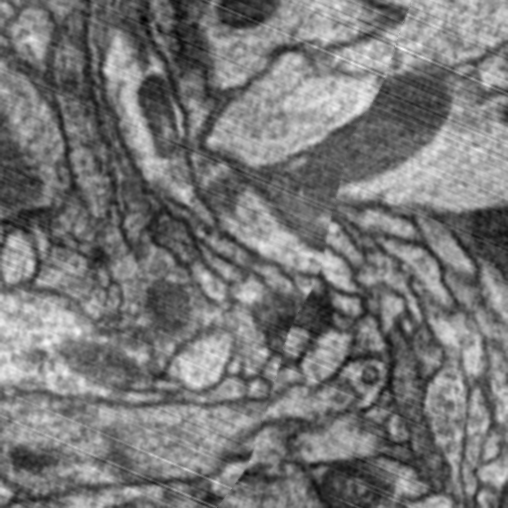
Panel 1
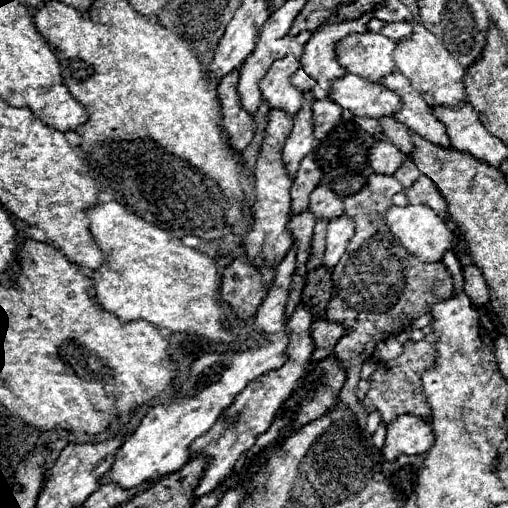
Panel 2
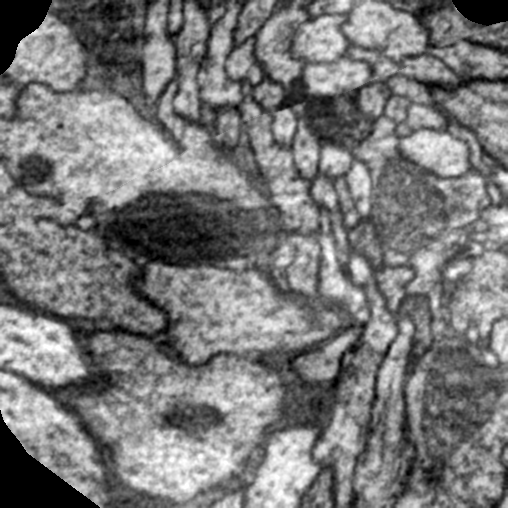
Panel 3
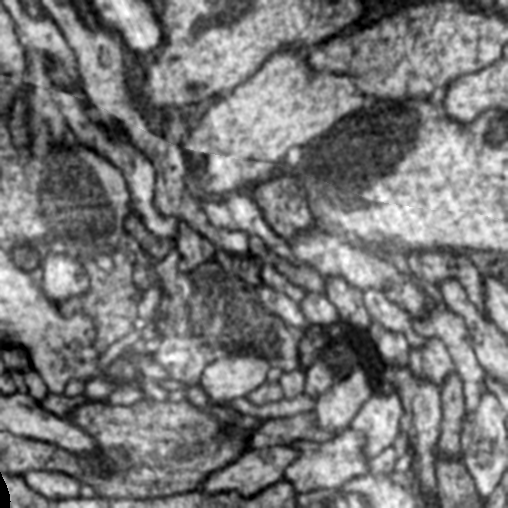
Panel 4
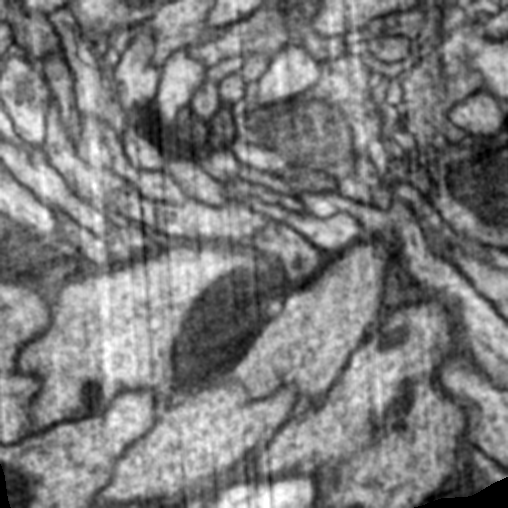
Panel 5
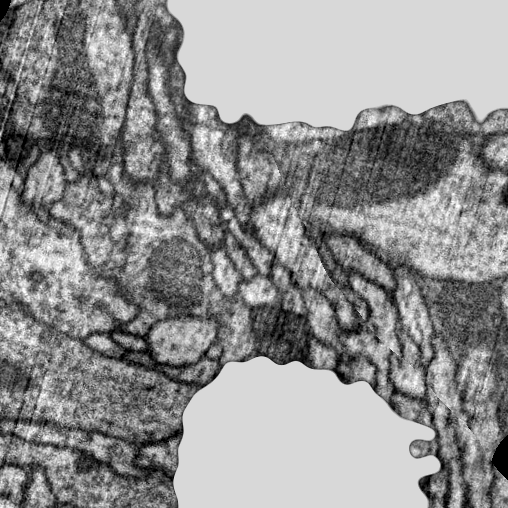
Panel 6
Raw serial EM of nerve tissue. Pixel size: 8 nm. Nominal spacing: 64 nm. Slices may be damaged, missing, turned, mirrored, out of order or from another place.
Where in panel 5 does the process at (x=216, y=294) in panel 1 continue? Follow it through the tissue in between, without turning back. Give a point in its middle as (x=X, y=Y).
(x=267, y=160)

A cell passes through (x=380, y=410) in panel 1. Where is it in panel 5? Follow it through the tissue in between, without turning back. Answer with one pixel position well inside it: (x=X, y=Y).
(x=118, y=38)

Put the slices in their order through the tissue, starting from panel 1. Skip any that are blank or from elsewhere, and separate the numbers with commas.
1, 6, 2, 3, 4, 5

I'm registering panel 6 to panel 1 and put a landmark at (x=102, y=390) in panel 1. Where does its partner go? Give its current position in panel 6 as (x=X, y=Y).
(x=83, y=330)

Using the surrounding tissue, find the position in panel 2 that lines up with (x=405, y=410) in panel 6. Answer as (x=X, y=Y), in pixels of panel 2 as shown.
(x=272, y=1)

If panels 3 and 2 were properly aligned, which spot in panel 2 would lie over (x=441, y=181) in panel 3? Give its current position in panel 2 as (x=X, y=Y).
(x=418, y=261)

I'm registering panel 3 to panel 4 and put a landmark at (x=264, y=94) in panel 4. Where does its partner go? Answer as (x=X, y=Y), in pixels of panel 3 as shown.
(x=229, y=333)

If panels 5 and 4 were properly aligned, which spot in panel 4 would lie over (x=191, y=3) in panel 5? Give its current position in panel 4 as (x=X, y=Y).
(x=298, y=478)

